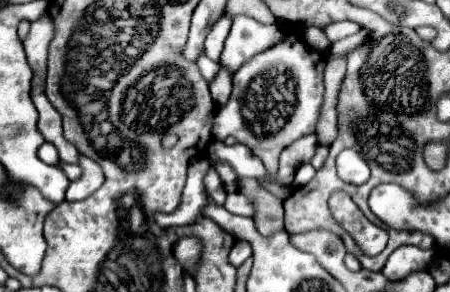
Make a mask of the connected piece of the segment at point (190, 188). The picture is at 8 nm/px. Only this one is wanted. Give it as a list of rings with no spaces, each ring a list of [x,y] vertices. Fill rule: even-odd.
[[[206,157],[194,159],[187,171],[187,184],[181,194],[179,208],[171,214],[155,214],[155,220],[161,228],[169,226],[185,226],[203,218],[203,208],[207,206],[207,194],[203,179],[210,164]]]

